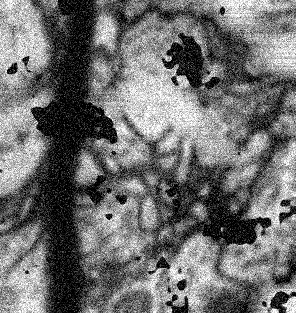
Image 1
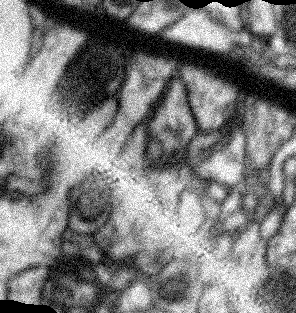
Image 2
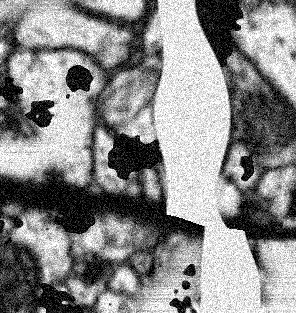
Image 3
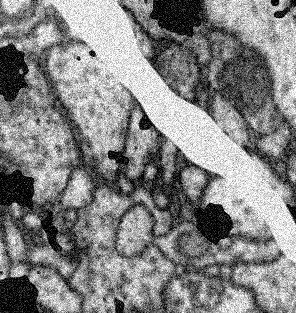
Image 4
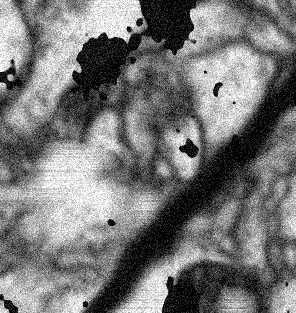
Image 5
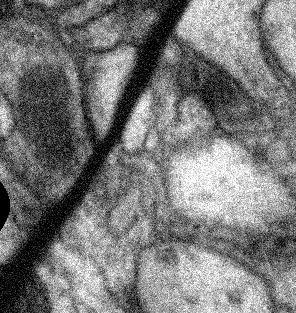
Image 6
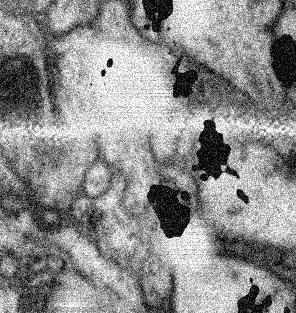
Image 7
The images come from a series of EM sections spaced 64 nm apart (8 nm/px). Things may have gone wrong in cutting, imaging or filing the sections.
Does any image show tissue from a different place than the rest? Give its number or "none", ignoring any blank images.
none

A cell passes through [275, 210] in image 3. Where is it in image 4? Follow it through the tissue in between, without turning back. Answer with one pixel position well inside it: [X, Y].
[275, 147]

